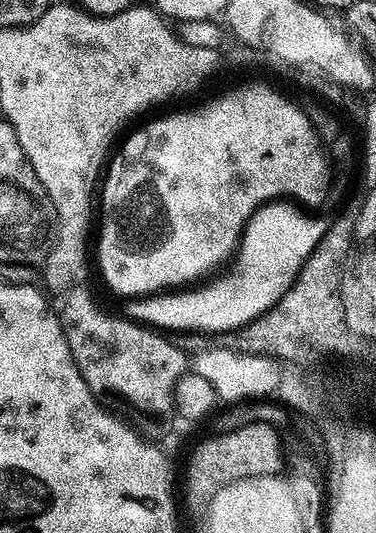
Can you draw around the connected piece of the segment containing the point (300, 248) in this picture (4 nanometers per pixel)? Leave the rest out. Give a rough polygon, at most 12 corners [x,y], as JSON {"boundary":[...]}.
{"boundary":[[281,199],[229,273],[124,302],[157,331],[230,333],[293,286],[328,220]]}

